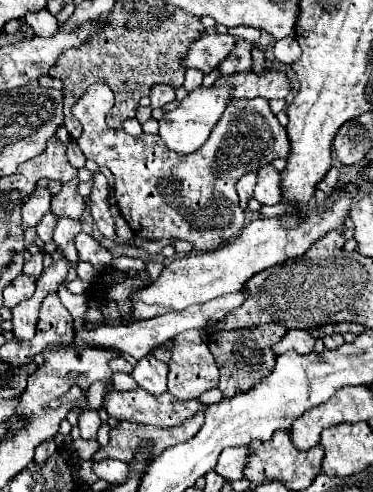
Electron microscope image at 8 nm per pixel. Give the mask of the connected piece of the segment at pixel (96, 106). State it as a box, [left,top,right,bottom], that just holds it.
[73,84,291,252]

